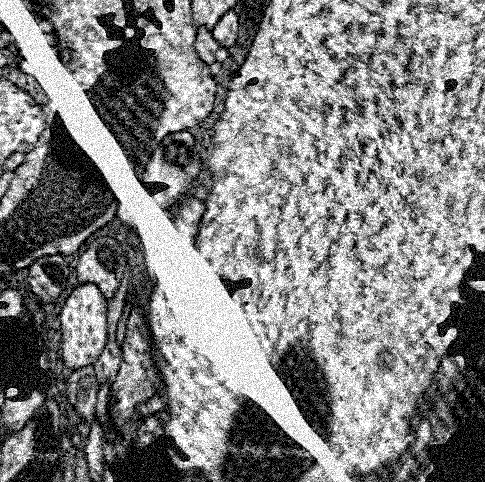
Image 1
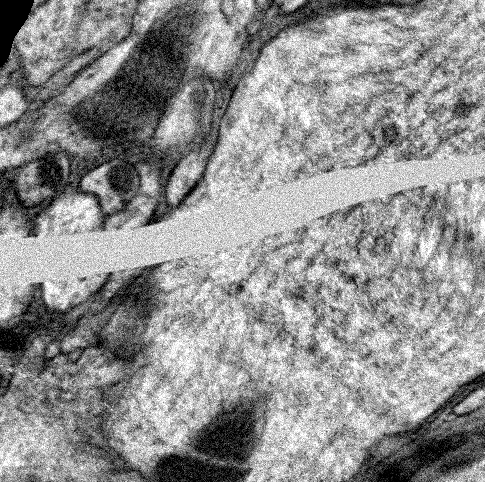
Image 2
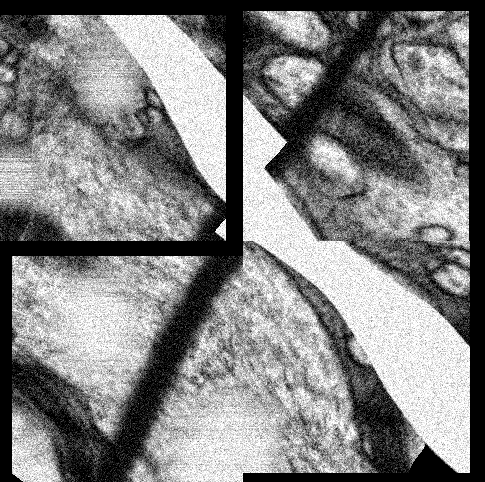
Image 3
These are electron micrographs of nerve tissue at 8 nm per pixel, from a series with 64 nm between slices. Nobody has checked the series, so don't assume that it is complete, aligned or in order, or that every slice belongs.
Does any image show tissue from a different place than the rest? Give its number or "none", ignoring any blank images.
none

